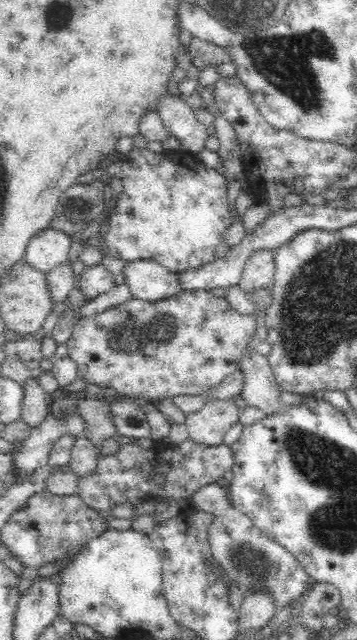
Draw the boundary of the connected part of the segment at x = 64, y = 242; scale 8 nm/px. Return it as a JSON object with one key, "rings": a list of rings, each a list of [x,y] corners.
{"rings":[[[49,226],[42,230],[41,233],[32,237],[26,250],[24,260],[32,264],[32,266],[38,267],[38,270],[42,270],[47,273],[52,267],[66,262],[71,242],[72,237],[70,237],[66,231]]]}

